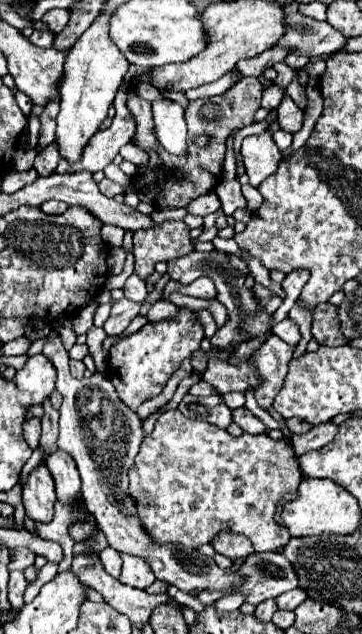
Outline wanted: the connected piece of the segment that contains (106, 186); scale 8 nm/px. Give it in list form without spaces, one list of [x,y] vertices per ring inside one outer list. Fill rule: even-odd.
[[[104,178],[104,180],[98,184],[98,188],[100,188],[100,192],[102,192],[104,196],[108,196],[108,198],[114,198],[116,194],[122,194],[122,192],[124,192],[120,184],[116,184],[116,182],[108,180],[108,178]]]

